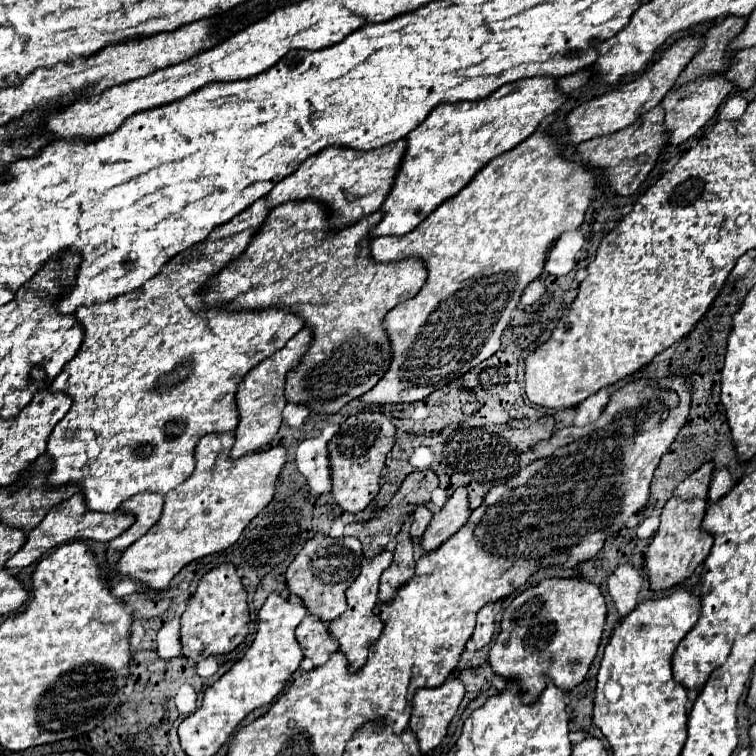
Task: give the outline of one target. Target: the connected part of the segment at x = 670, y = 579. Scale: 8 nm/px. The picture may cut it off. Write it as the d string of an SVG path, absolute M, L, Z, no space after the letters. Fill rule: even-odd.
M712 461L704 463L676 487L674 495L664 505L660 515L660 527L652 543L648 545L648 551L644 553L644 561L648 561L646 571L652 589L668 589L672 585L682 583L686 577L694 573L698 563L702 563L708 557L714 537L702 529L702 521L708 507L708 489L712 481L712 471L714 463Z

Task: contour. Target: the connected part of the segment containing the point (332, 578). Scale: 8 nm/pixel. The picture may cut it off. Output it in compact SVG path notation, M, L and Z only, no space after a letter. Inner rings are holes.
M316 533L310 541L306 541L302 551L290 563L286 571L286 583L288 583L288 589L302 599L302 603L312 615L320 617L322 621L332 621L346 611L344 591L358 577L360 563L362 563L362 545L356 537L334 539L334 537Z

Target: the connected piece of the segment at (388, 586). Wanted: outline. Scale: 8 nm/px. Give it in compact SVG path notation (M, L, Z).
M412 517L402 525L400 533L396 535L396 549L394 549L394 561L392 565L382 573L380 577L380 601L390 601L394 591L412 579L414 575L414 547L408 533L408 525L412 523Z

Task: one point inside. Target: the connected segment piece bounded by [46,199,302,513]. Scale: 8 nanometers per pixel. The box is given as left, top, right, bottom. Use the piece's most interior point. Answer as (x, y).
(156, 371)

